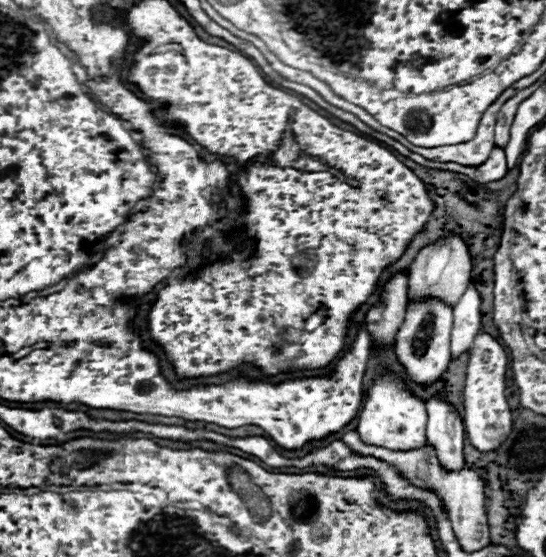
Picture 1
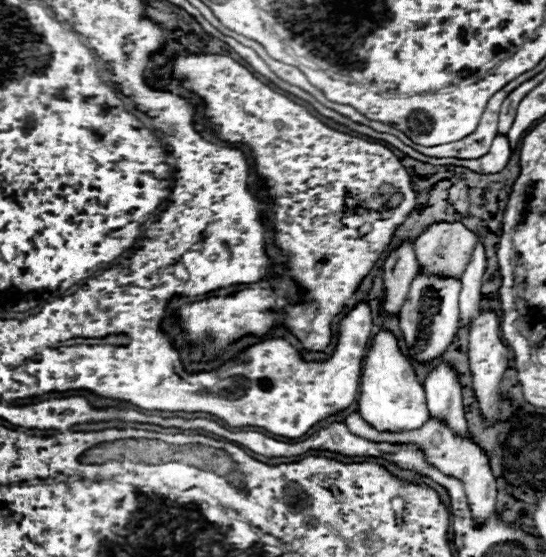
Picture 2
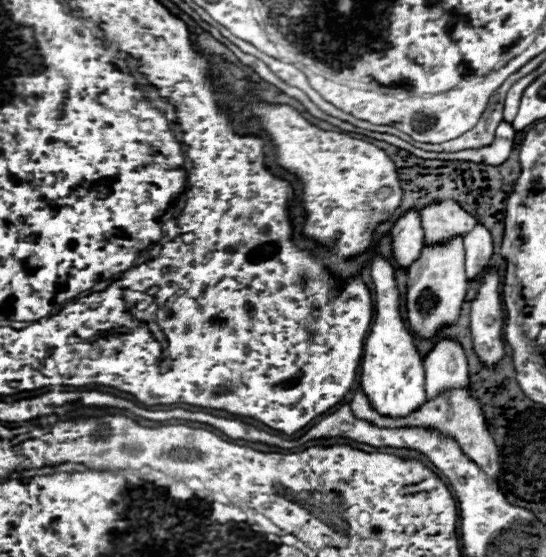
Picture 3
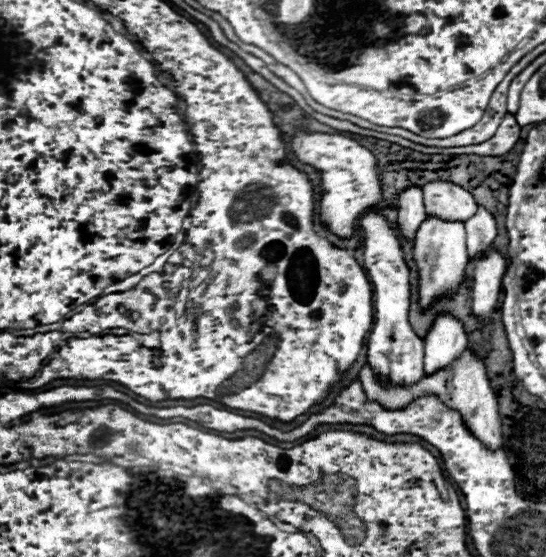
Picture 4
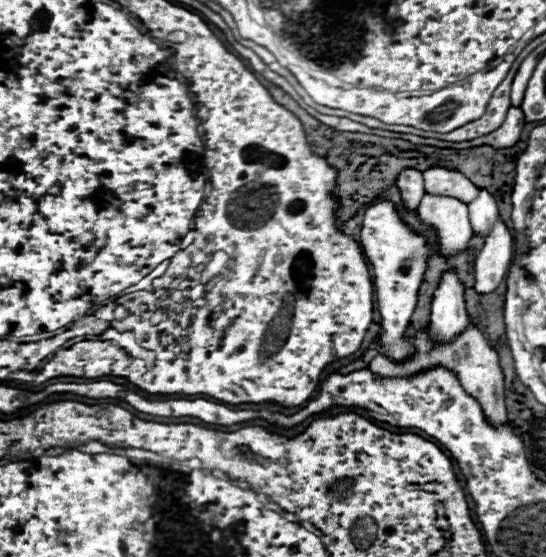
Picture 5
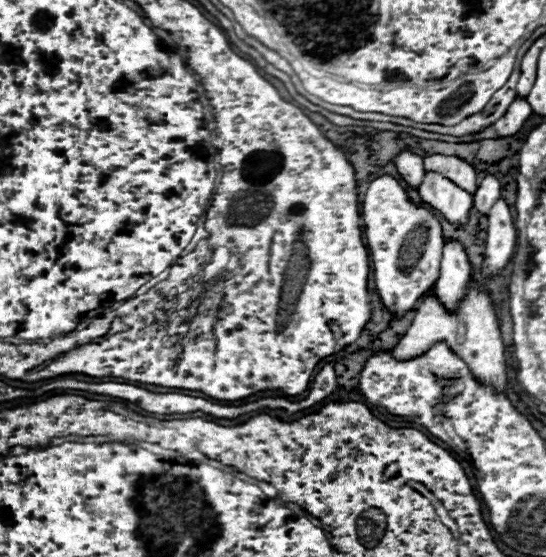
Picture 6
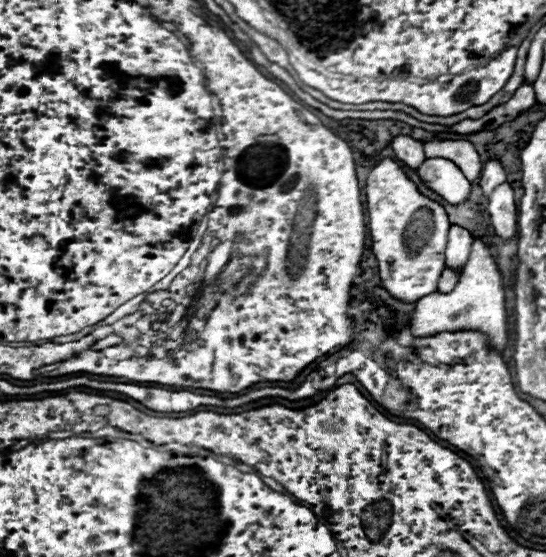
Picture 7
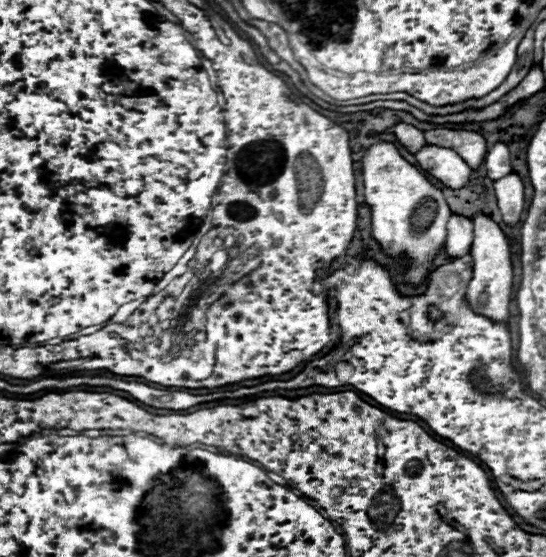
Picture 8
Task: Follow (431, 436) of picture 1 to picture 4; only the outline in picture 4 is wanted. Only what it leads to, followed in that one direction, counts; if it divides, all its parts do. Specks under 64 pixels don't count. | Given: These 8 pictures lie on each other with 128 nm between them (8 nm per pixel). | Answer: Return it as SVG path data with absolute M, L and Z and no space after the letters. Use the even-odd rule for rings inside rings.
M440 312L424 338L424 372L430 376L448 368L468 348L462 324L450 314Z

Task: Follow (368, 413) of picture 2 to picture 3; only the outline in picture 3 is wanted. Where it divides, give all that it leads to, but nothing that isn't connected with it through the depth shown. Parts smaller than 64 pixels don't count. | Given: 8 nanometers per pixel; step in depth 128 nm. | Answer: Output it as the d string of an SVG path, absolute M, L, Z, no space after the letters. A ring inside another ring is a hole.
M376 256L372 260L372 280L376 286L376 318L370 330L370 336L364 344L364 356L362 356L362 372L360 372L360 386L366 394L370 406L390 418L404 418L412 412L416 412L424 400L424 368L422 358L414 346L412 334L404 326L404 320L400 318L400 306L398 306L398 288L394 278L394 268L388 260Z

